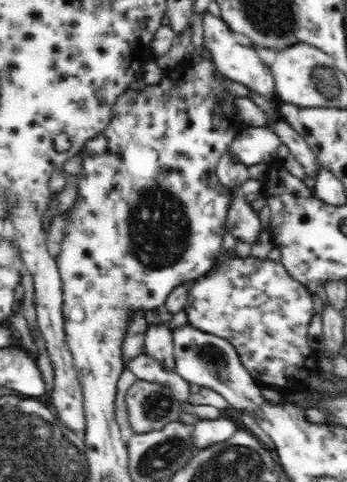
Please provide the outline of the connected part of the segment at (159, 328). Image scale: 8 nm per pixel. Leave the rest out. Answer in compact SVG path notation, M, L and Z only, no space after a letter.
M154 322L149 324L144 337L145 354L157 360L171 372L174 371L174 341L172 330L165 322Z

